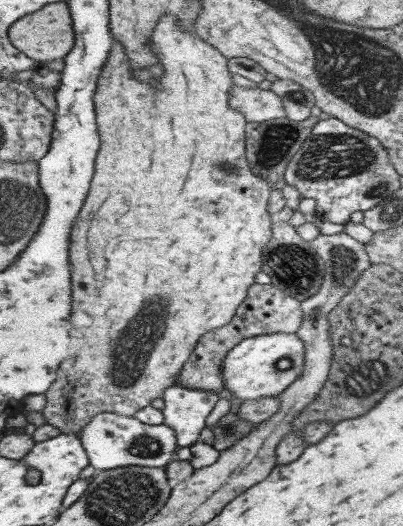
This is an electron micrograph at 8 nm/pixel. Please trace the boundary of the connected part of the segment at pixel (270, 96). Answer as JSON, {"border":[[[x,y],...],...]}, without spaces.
{"border":[[[234,86],[231,96],[232,108],[239,109],[250,122],[266,122],[287,116],[283,97],[271,88]]]}

